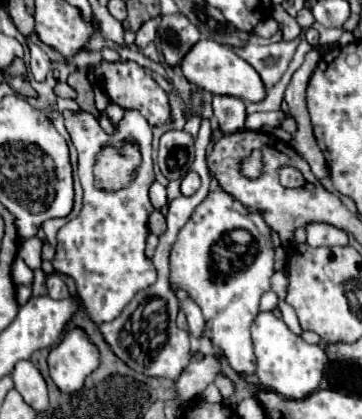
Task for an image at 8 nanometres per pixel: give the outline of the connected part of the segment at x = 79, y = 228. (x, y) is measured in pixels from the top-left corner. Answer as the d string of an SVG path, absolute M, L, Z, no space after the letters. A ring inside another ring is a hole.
M63 111L63 119L79 157L77 175L83 185L83 209L75 219L67 221L57 231L57 251L51 265L75 279L77 293L83 299L89 317L101 325L105 321L113 321L135 297L135 293L149 287L157 277L153 263L143 253L149 235L147 221L153 213L153 205L147 195L151 183L155 181L151 159L151 125L145 119L121 119L115 125L113 135L107 135L99 121L87 111ZM125 139L135 141L141 147L143 157L133 183L117 193L97 191L93 187L95 153L103 143L121 143Z

